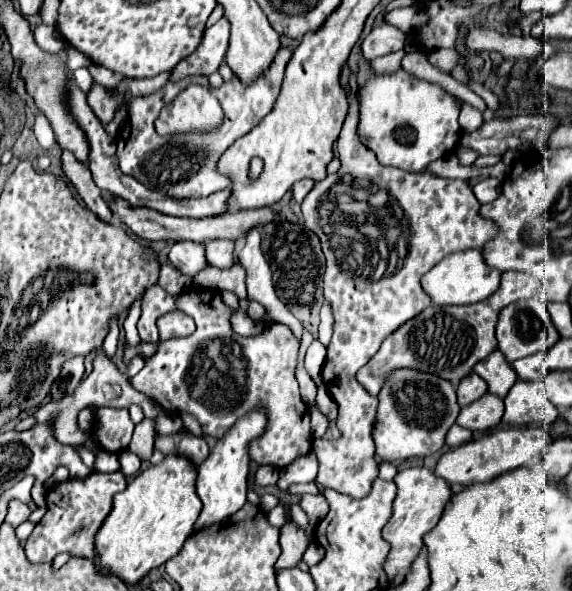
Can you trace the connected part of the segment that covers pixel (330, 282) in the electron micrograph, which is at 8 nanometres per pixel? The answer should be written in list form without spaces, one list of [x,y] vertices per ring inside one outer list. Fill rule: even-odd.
[[[350,94],[350,110],[344,120],[342,132],[336,140],[338,158],[342,162],[336,174],[326,176],[316,182],[310,194],[302,200],[304,226],[308,226],[314,234],[318,234],[322,242],[322,252],[326,256],[326,270],[323,276],[324,298],[332,306],[334,314],[334,332],[332,342],[328,346],[326,364],[322,376],[330,388],[332,398],[338,404],[338,430],[342,438],[326,440],[315,438],[312,451],[318,456],[319,470],[316,482],[324,488],[332,488],[340,494],[348,494],[352,498],[364,498],[374,478],[378,476],[378,462],[374,458],[374,442],[372,430],[376,422],[376,406],[378,400],[372,398],[354,378],[358,368],[362,368],[380,348],[382,340],[400,328],[404,322],[412,320],[424,308],[430,306],[428,294],[420,288],[420,278],[436,266],[444,256],[460,250],[482,248],[484,242],[494,238],[498,232],[496,224],[480,216],[480,202],[476,200],[472,186],[464,180],[440,178],[432,172],[410,174],[404,170],[382,166],[372,150],[368,150],[356,136],[356,120],[358,120],[358,102],[356,94]],[[380,268],[386,268],[384,276],[380,276]]]

